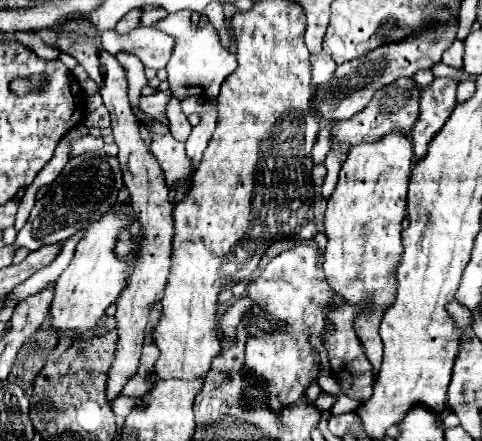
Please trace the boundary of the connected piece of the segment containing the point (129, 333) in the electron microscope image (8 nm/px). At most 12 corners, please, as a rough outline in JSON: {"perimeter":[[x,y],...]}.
{"perimeter":[[94,43],[72,55],[98,83],[144,251],[118,299],[108,403],[138,371],[150,305],[164,293],[172,203],[140,139],[126,75]]}

